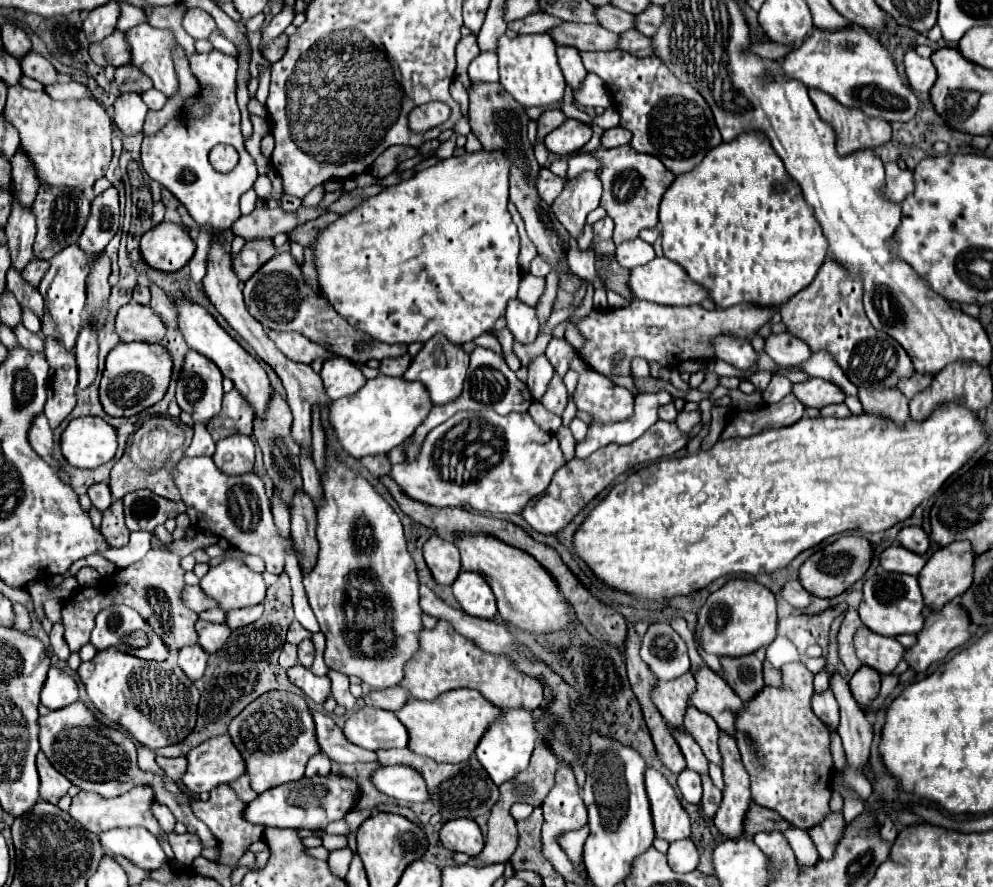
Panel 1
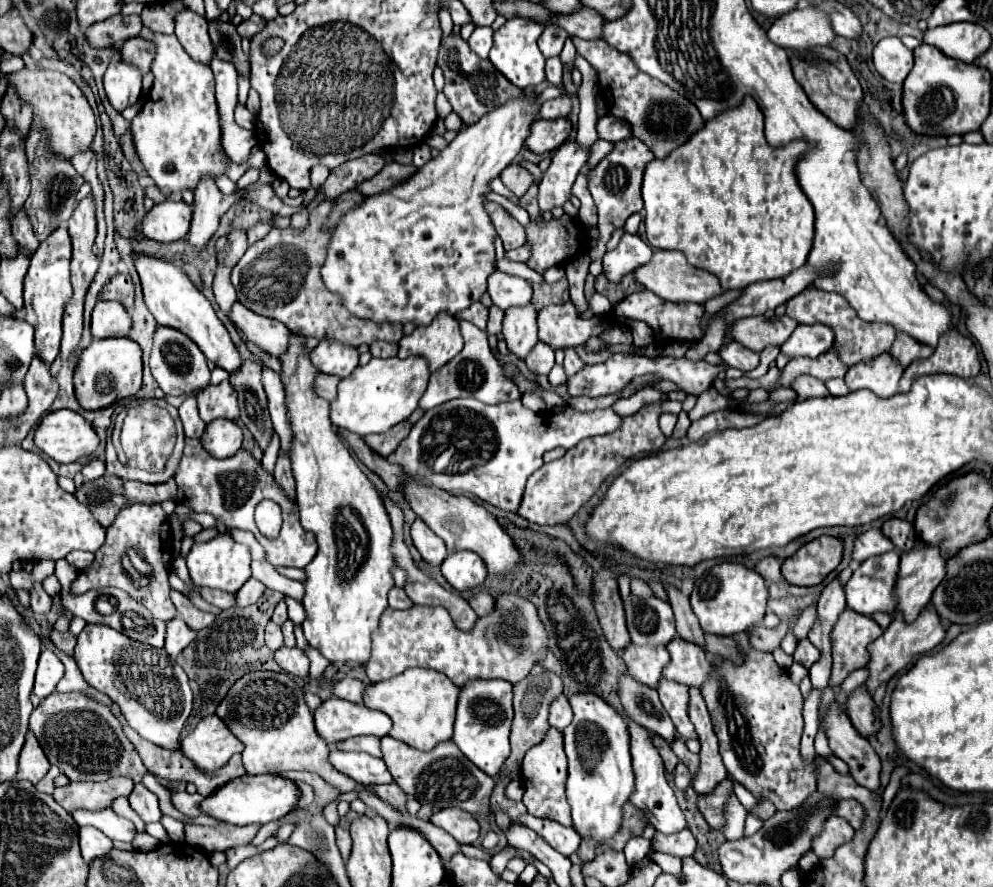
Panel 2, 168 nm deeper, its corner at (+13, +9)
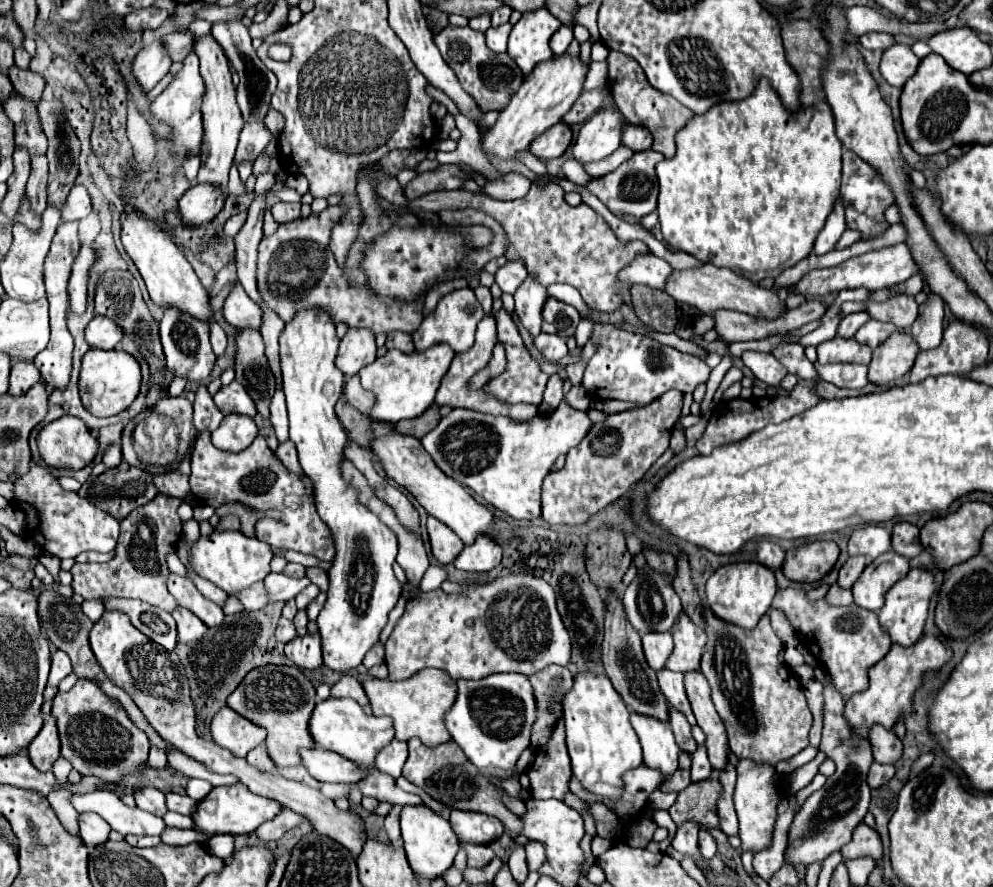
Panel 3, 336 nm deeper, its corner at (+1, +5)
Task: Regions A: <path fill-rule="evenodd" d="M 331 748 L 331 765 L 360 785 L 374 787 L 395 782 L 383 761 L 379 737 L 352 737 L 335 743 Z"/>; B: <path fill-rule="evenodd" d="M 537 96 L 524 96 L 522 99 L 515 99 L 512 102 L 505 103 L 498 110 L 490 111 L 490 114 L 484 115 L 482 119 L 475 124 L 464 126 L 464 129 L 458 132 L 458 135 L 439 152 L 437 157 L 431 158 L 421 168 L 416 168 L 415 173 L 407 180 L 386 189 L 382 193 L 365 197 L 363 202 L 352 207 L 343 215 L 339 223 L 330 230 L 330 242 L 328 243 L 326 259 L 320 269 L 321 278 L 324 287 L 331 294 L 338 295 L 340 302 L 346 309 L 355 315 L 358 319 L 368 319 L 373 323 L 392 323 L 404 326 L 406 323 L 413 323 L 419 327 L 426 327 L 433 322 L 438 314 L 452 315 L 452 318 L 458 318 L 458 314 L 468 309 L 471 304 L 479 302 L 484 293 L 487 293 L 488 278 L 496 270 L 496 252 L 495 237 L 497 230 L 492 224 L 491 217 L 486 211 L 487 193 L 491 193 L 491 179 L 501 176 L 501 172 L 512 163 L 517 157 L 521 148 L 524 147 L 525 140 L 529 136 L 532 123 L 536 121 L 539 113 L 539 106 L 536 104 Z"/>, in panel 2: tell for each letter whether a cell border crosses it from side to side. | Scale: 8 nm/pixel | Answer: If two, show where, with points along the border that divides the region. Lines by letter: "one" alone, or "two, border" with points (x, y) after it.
A: two, border (332, 750), (363, 751), (381, 758)
B: one

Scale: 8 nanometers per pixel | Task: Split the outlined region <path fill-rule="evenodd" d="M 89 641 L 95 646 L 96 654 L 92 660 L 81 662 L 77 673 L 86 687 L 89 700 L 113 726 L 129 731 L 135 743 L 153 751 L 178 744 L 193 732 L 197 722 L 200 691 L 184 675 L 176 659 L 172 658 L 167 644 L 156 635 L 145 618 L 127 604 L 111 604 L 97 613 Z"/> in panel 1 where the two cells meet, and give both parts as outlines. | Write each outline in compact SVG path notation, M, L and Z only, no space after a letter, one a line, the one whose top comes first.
M111 604L110 607L103 608L100 613L97 613L95 627L92 629L89 641L95 646L96 651L114 647L120 652L144 660L163 661L172 658L167 644L156 635L151 624L127 604Z
M111 647L81 662L77 673L97 711L113 726L129 731L135 743L156 751L182 742L196 726L201 694L174 658L144 660Z

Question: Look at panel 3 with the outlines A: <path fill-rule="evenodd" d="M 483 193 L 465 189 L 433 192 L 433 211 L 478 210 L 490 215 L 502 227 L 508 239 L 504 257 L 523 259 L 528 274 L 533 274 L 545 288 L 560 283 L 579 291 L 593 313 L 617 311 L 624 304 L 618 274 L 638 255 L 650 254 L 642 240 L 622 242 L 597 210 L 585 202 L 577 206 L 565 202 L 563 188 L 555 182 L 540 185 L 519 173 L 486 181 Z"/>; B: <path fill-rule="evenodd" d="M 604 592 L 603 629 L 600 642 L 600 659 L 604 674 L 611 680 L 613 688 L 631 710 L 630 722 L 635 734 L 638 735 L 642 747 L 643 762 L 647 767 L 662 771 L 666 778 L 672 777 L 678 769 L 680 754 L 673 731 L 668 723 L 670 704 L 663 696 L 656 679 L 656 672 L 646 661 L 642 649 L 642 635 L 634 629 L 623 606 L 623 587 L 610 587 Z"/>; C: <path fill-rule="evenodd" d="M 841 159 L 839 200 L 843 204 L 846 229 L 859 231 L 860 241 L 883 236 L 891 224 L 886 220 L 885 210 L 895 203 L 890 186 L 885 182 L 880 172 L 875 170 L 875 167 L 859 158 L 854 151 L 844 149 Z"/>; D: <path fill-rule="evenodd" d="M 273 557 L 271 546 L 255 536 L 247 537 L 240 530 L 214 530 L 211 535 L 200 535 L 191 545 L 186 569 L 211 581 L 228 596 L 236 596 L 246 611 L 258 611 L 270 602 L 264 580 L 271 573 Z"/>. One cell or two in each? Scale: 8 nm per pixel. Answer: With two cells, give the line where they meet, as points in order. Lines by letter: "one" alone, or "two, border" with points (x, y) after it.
A: two, border (532, 182), (528, 191), (517, 198), (503, 200), (493, 198), (485, 192), (483, 193)
B: two, border (632, 712), (649, 714), (667, 721)
C: one
D: two, border (263, 581), (255, 581), (236, 596)

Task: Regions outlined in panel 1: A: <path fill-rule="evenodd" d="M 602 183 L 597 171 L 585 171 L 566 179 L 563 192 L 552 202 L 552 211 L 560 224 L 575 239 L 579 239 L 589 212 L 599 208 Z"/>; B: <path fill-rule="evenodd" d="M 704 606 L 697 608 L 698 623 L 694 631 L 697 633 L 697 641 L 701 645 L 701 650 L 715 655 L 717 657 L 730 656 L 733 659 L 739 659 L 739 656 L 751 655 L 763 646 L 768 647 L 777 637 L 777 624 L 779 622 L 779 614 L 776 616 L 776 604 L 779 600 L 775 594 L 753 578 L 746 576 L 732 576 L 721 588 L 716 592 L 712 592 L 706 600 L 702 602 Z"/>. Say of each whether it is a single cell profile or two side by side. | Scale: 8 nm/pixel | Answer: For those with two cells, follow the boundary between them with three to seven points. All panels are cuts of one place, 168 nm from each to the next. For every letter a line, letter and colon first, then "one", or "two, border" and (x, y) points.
A: one
B: one

